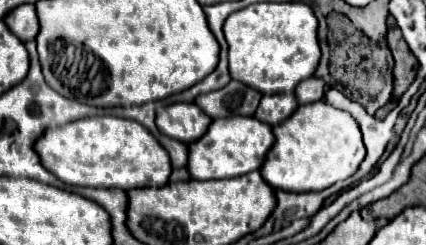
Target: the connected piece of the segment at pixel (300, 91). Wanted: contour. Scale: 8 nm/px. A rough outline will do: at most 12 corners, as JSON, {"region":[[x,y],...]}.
{"region":[[308,78],[296,86],[298,104],[324,98],[324,82]]}

